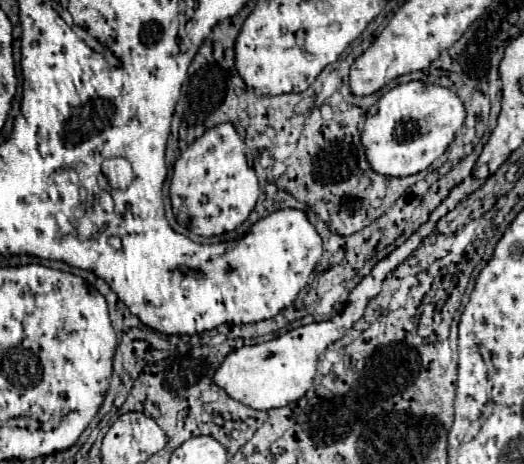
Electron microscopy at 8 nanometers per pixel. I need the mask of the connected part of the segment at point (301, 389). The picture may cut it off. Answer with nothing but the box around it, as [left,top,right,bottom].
[213,177,481,411]

